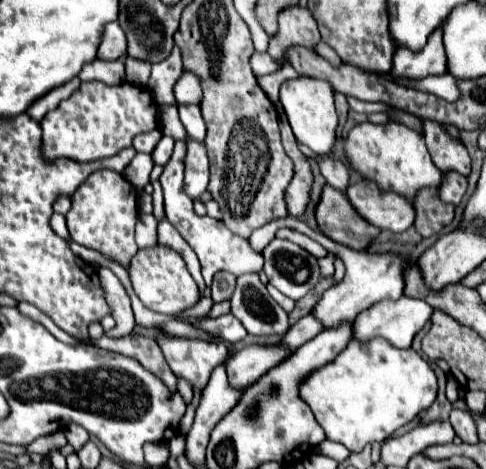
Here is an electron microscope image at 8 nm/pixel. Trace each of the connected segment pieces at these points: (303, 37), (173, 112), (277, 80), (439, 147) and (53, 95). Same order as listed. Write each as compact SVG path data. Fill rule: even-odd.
M298 5L288 7L280 11L278 23L280 29L274 37L270 38L270 45L268 45L268 53L272 57L282 57L288 47L296 47L296 45L314 49L320 41L318 25L308 9L302 9Z
M160 106L158 122L162 135L170 136L174 140L186 138L187 134L180 121L177 106Z
M284 65L282 71L278 73L272 73L272 75L266 75L266 77L260 77L258 83L260 87L266 91L266 95L274 103L279 100L280 85L288 79L296 79L296 71L292 65Z
M424 119L424 139L432 161L442 173L456 171L464 177L470 175L470 157L464 143L450 139L440 127L440 123L432 119Z
M74 77L74 79L70 79L68 83L52 89L52 91L48 91L48 95L42 95L40 99L36 99L36 103L32 103L32 107L28 107L26 113L28 113L32 119L42 121L42 117L44 117L48 111L56 109L56 107L60 105L60 101L68 99L78 87L80 87L80 79Z

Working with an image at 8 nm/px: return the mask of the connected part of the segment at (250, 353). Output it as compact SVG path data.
M266 343L266 345L248 345L238 349L228 361L226 371L230 385L234 389L244 389L256 383L260 375L266 375L272 367L278 367L292 351L282 343Z

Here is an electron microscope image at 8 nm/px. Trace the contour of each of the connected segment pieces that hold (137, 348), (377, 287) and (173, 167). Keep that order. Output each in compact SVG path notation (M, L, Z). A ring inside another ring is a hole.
M126 335L122 339L110 339L110 337L102 337L100 341L90 341L102 349L108 351L116 351L120 355L128 355L130 359L136 359L142 363L144 369L148 369L152 375L156 375L158 379L162 379L162 383L170 389L176 391L176 377L170 371L158 343L154 343L152 339L146 337L136 337L136 335Z
M310 231L308 233L312 239L320 241L324 247L328 247L328 251L332 251L336 257L340 257L344 261L346 267L346 275L344 279L330 287L318 301L318 305L314 307L314 315L324 323L326 329L336 327L340 321L354 321L356 315L368 307L372 307L376 301L382 299L400 299L402 291L404 291L404 269L410 261L410 257L406 255L398 255L398 253L370 253L370 251L352 251L344 245L338 243L330 243L330 239L324 239L322 233L318 231Z
M176 141L174 153L172 153L170 161L166 163L164 173L160 175L160 183L164 189L164 211L166 211L166 219L178 229L178 233L184 237L184 241L198 255L206 285L208 287L212 285L212 277L218 271L230 271L234 275L262 271L262 255L256 253L246 239L240 239L238 235L228 231L228 227L224 227L222 221L216 221L208 215L200 217L194 213L192 199L184 193L184 157L186 157L186 141Z

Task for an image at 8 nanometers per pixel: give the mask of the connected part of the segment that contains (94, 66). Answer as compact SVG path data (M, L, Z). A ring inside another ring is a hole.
M94 59L92 63L82 67L78 77L82 81L100 81L106 85L120 85L124 83L124 59L120 61Z

